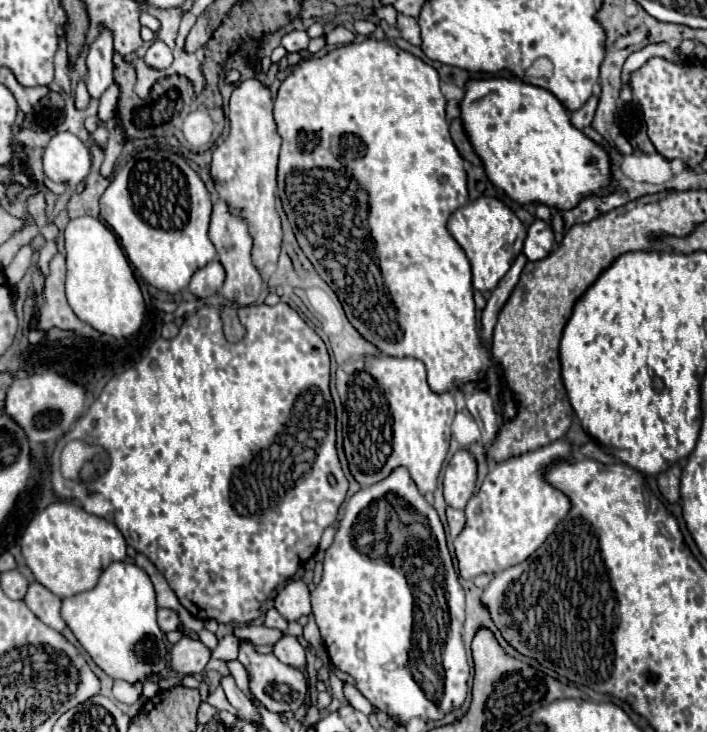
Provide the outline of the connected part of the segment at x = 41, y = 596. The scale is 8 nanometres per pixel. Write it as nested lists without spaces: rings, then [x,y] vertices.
[[[31,582],[25,594],[25,604],[41,622],[57,632],[63,632],[65,622],[61,618],[61,598],[57,598],[45,586],[41,586],[39,582]]]

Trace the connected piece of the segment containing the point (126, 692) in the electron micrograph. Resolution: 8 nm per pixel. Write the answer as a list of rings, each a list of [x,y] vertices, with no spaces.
[[[117,680],[115,684],[113,684],[113,696],[115,696],[115,700],[117,702],[123,702],[123,704],[127,704],[127,706],[131,706],[131,704],[135,704],[141,697],[141,686],[137,684],[137,686],[133,686],[133,684],[129,684],[129,682],[123,682],[123,680]]]

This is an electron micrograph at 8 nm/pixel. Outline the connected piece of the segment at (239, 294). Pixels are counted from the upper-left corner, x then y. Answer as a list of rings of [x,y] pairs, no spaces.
[[[217,202],[215,208],[213,208],[213,216],[211,216],[209,238],[215,244],[217,254],[219,254],[219,262],[223,264],[225,274],[227,274],[219,294],[227,302],[231,302],[235,306],[251,306],[251,304],[255,304],[259,294],[261,294],[261,276],[251,264],[251,244],[253,242],[251,242],[251,236],[249,236],[247,228],[245,228],[245,222],[237,220],[237,216],[233,216],[227,210],[227,204]]]

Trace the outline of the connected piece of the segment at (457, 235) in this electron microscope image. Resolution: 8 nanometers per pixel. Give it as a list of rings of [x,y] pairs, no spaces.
[[[481,196],[475,202],[465,204],[457,212],[453,212],[447,228],[457,244],[465,250],[473,268],[473,288],[481,292],[493,290],[509,272],[513,260],[523,250],[523,240],[527,236],[527,228],[515,216],[515,212],[501,200],[489,196]]]

